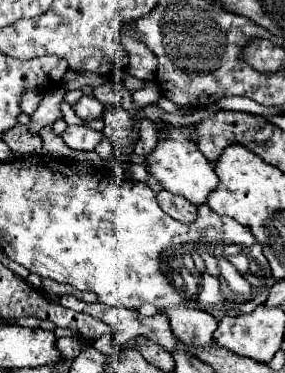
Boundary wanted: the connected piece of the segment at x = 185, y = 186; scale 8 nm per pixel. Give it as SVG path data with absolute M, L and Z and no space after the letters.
M146 105L144 107L144 115L156 125L156 129L160 131L158 143L152 149L150 155L146 155L146 169L148 173L168 191L186 197L190 203L200 205L206 201L208 193L216 189L218 185L218 177L212 169L212 163L202 155L202 151L198 151L198 143L194 139L194 125L172 125L168 121L164 121L162 117L166 115L164 109L156 107L156 105Z

